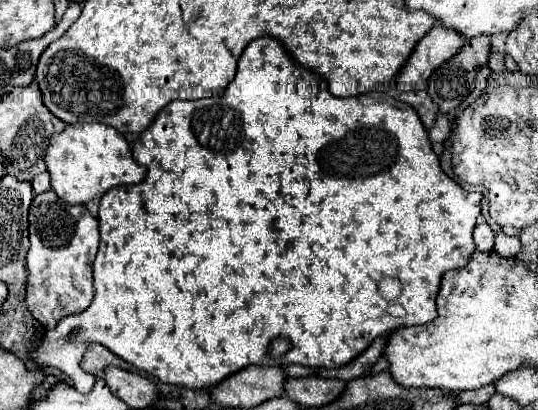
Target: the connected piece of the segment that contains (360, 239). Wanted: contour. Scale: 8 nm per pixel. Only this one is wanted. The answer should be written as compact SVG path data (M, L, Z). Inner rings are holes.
M259 37L245 47L237 63L237 75L223 95L199 101L171 101L167 107L163 107L151 127L135 141L133 157L135 161L143 163L147 177L137 185L109 189L99 203L101 241L93 265L93 303L85 311L61 319L53 331L47 331L41 347L31 355L39 365L57 367L71 377L73 387L81 385L79 361L89 343L101 343L109 351L117 353L123 361L155 375L163 383L183 385L189 389L213 387L247 365L281 367L297 363L307 367L335 369L353 361L377 337L401 325L409 327L433 321L437 315L435 297L439 293L441 275L449 269L465 267L475 253L473 229L477 217L481 215L483 195L465 191L441 171L439 157L433 153L427 131L415 109L403 103L391 105L389 101L381 99L381 93L371 93L367 101L359 97L333 97L327 89L327 83L319 75L299 67L271 37ZM383 275L397 277L401 281L403 293L399 295L399 305L405 309L405 317L389 315L389 303L377 291L377 281Z

